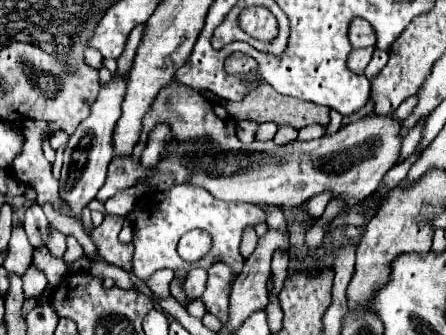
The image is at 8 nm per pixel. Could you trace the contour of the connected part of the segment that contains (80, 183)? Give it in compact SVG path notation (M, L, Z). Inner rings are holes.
M114 74L112 80L100 88L100 94L92 104L90 116L82 120L78 130L70 136L64 152L64 166L60 172L60 198L66 204L90 204L96 198L102 180L106 178L108 162L112 160L112 130L116 126L116 120L120 118L124 92L126 78L118 78L118 74Z

